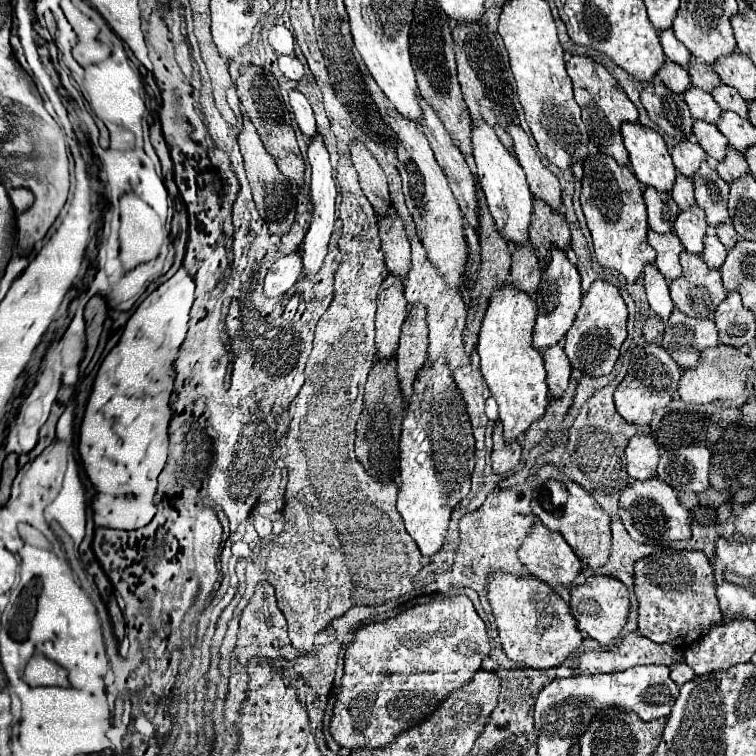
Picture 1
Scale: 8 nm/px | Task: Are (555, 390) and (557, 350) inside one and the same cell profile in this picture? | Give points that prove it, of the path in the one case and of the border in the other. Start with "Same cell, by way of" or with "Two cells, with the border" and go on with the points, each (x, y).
Same cell, by way of (556, 370)

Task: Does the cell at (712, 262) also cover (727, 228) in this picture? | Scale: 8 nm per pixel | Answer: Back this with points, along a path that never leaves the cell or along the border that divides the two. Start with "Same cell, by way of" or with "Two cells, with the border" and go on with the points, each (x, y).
Two cells, with the border (714, 227), (717, 238), (721, 241), (721, 244), (723, 244), (723, 246), (725, 246), (725, 248), (727, 249)

